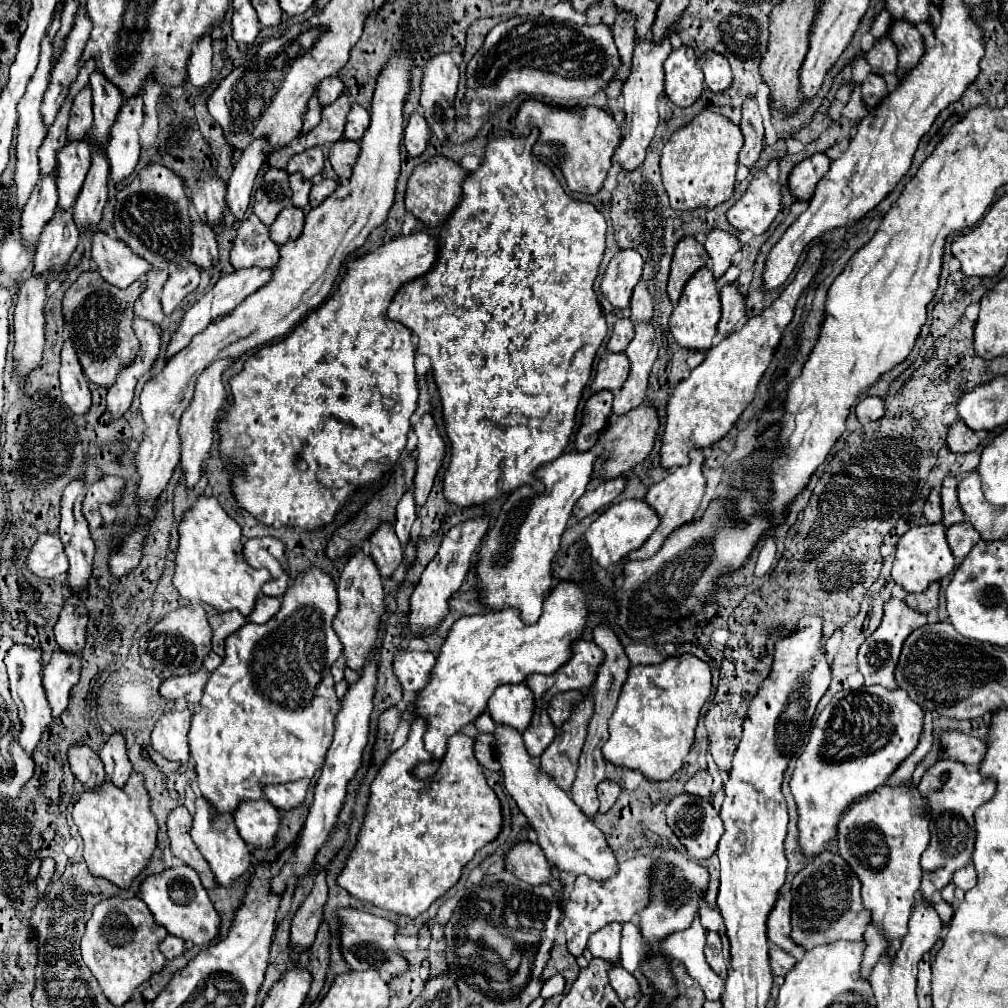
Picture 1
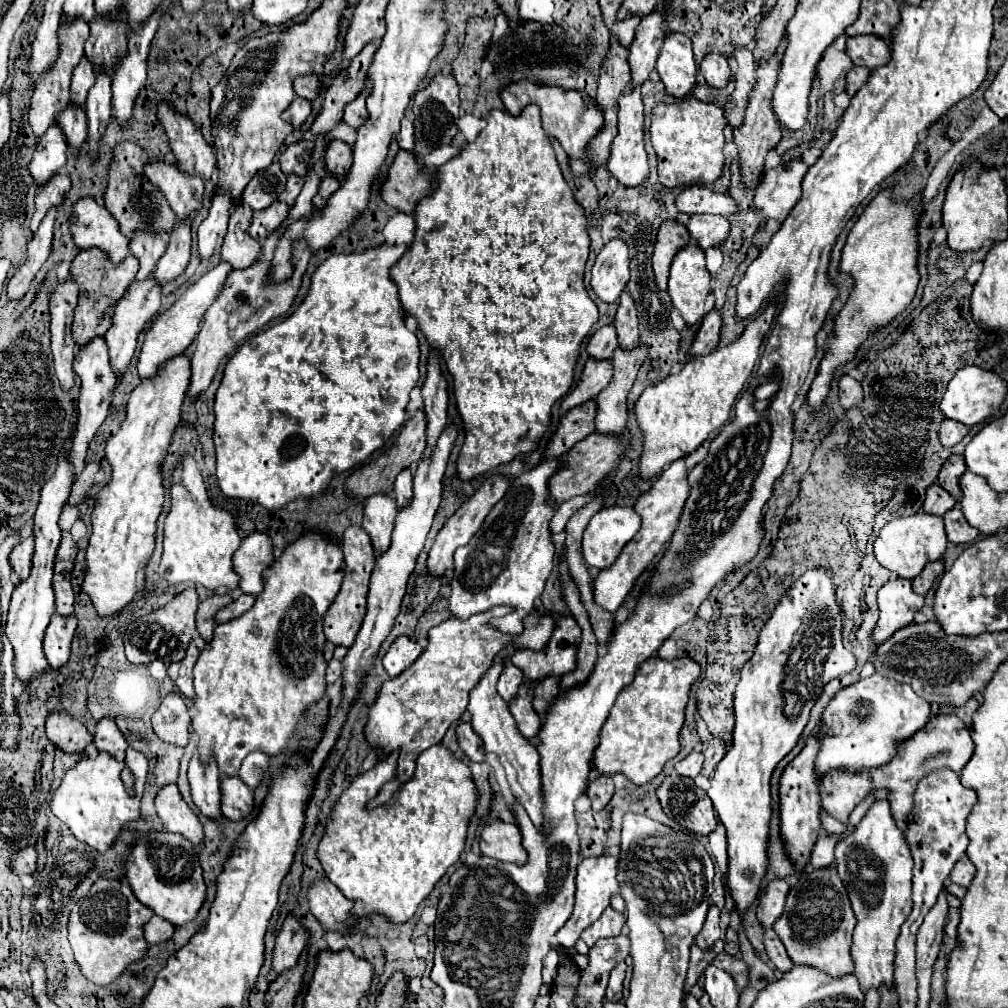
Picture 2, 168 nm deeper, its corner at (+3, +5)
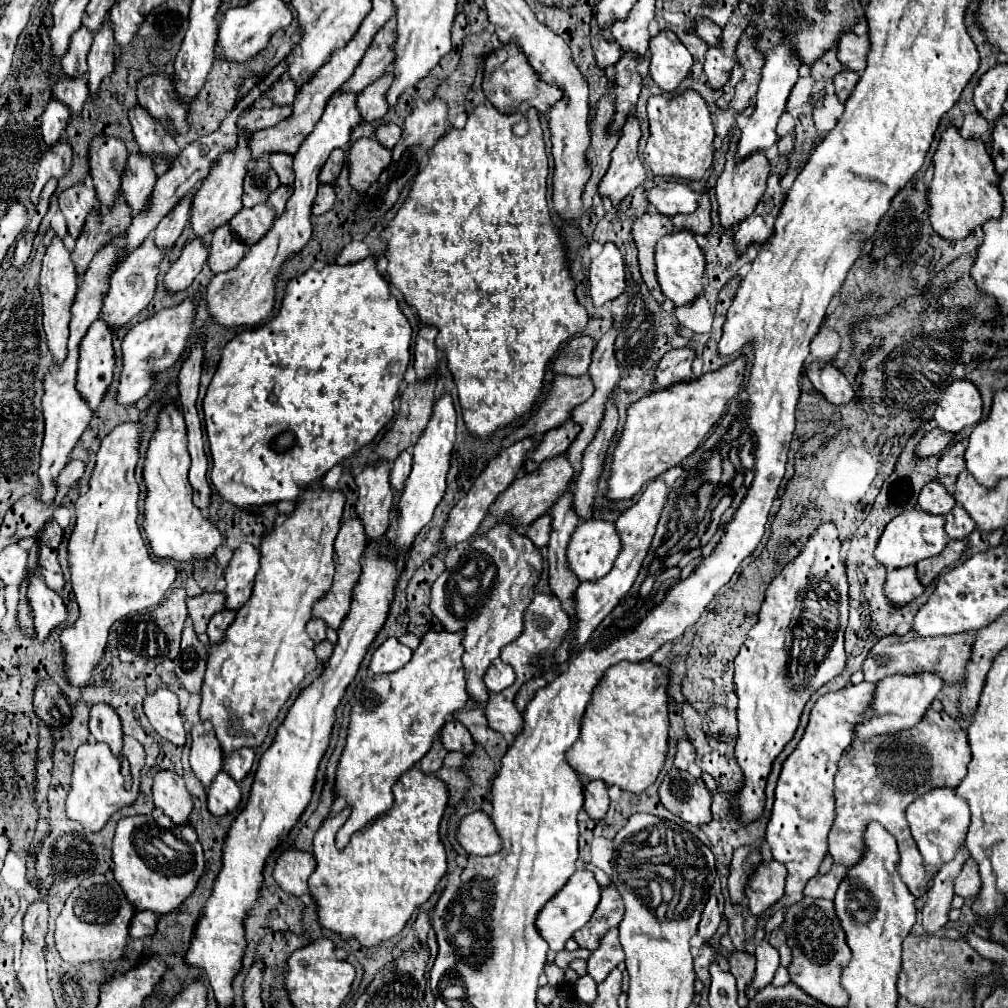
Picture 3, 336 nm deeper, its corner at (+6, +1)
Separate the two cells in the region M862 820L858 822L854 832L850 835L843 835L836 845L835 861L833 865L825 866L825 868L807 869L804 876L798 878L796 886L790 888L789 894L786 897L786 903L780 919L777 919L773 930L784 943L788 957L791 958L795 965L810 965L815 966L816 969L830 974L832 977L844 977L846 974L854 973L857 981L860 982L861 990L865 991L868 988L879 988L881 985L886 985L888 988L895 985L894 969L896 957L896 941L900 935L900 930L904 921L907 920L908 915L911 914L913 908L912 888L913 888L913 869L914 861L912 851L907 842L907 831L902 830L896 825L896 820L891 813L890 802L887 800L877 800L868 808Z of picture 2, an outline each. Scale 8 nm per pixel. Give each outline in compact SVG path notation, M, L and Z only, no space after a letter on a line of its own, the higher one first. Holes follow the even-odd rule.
M877 800L868 808L854 832L843 835L835 849L835 868L848 891L856 916L851 953L854 975L861 990L895 985L896 941L913 908L914 861L907 831L896 825L890 802Z
M835 865L807 869L790 888L780 919L773 930L784 943L788 957L795 965L810 965L830 974L844 977L854 972L851 945L856 916Z

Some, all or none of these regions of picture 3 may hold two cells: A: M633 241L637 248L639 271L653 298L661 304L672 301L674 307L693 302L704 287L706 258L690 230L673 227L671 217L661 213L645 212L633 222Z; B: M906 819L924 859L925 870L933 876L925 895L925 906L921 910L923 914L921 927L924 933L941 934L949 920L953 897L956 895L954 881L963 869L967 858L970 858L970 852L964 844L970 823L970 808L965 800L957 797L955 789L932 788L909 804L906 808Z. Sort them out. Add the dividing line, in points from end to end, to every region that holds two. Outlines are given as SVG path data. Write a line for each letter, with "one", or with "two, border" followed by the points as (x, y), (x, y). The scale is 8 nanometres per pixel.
A: two, border (676, 231), (659, 237), (654, 245), (653, 261), (656, 280), (661, 292), (667, 299)
B: two, border (963, 843), (951, 859), (932, 875)

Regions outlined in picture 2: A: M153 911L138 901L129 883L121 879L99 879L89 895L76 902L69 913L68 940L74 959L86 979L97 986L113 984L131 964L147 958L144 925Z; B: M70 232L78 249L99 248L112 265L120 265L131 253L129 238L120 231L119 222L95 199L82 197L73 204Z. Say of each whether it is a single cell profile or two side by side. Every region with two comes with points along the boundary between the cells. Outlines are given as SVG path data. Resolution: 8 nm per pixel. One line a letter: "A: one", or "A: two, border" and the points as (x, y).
A: one
B: one

